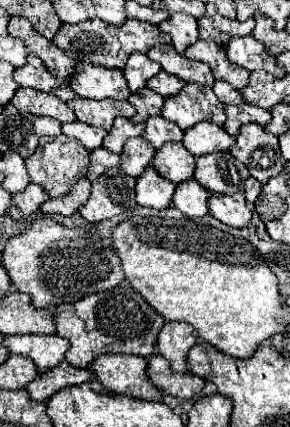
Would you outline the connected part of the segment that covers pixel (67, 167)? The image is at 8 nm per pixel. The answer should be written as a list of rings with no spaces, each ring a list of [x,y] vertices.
[[[56,136],[56,138],[42,138],[38,142],[38,148],[36,152],[26,160],[26,168],[28,168],[28,174],[30,174],[30,180],[40,184],[50,198],[58,198],[58,196],[64,196],[68,194],[68,190],[80,180],[86,176],[88,172],[88,150],[76,140],[76,138],[70,138],[70,136]]]

